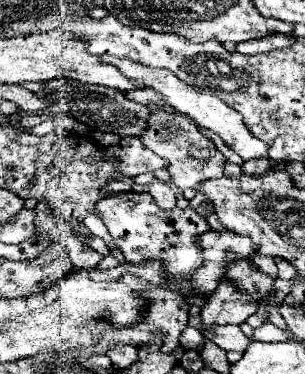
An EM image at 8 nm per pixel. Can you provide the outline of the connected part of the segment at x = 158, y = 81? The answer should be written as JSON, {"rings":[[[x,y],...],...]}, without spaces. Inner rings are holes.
{"rings":[[[109,54],[99,56],[99,60],[105,62],[105,64],[113,64],[113,66],[117,66],[117,68],[121,68],[121,72],[123,72],[127,78],[137,80],[137,82],[143,82],[147,88],[153,88],[157,94],[161,94],[161,98],[165,100],[165,104],[169,104],[169,106],[173,106],[175,110],[179,110],[179,112],[187,114],[189,118],[193,118],[193,120],[197,122],[197,126],[207,128],[207,130],[219,134],[219,136],[223,138],[225,146],[231,148],[235,154],[239,154],[239,156],[243,158],[243,162],[253,160],[253,158],[267,158],[269,164],[271,164],[271,170],[277,170],[279,166],[287,166],[287,164],[289,164],[289,162],[283,162],[283,160],[279,160],[279,162],[277,162],[277,160],[271,160],[269,154],[267,154],[269,146],[267,146],[265,142],[261,142],[259,138],[255,138],[255,136],[245,128],[241,114],[239,114],[237,110],[229,108],[229,106],[227,106],[223,100],[219,100],[217,96],[207,94],[207,92],[199,92],[197,88],[193,88],[193,86],[185,84],[183,80],[179,80],[179,78],[177,78],[173,72],[169,72],[169,70],[141,66],[139,62],[133,62],[133,60],[129,60],[129,58],[115,58],[115,56],[109,56]]]}

